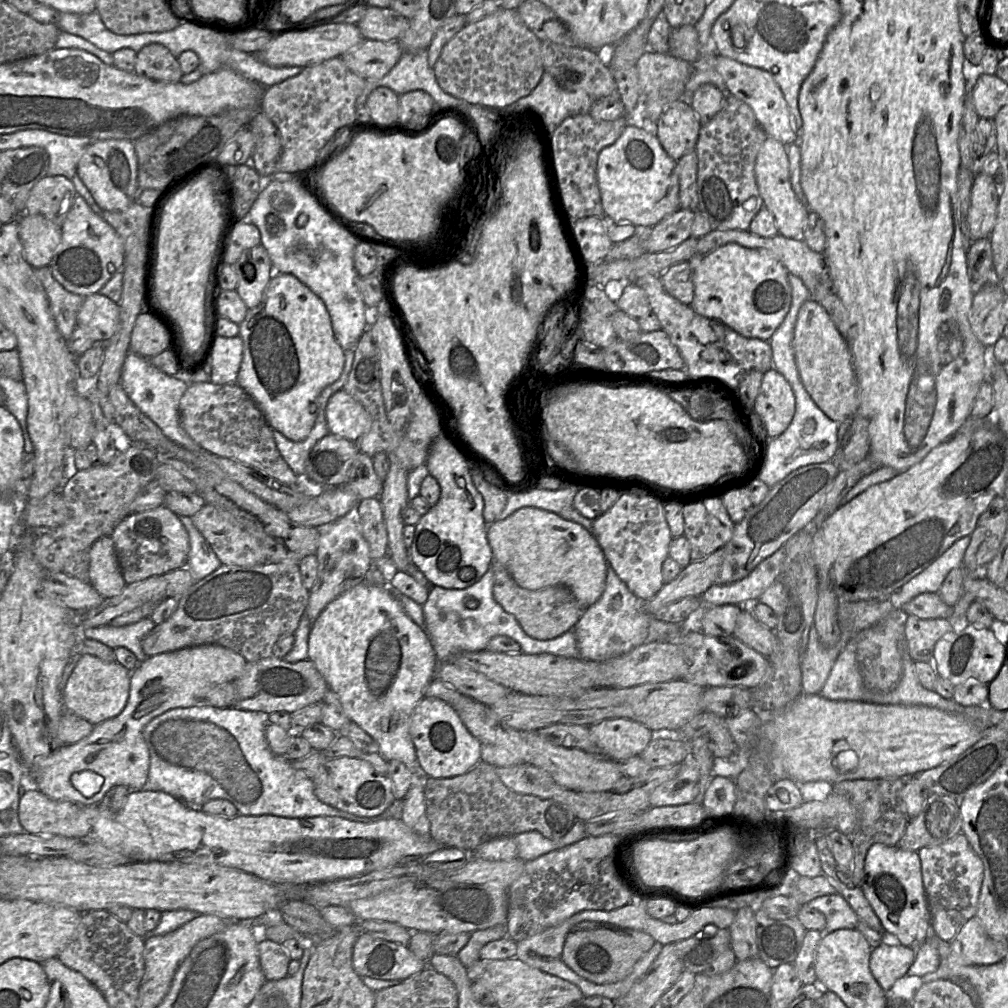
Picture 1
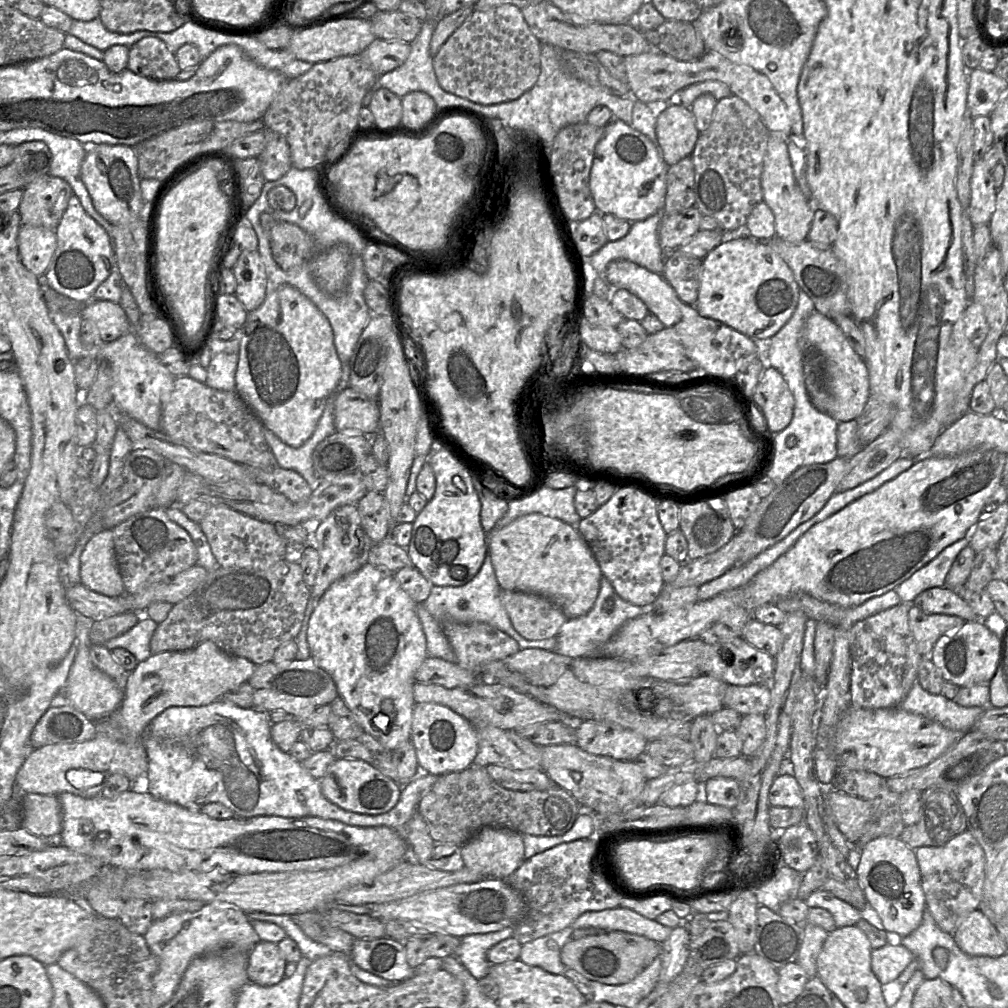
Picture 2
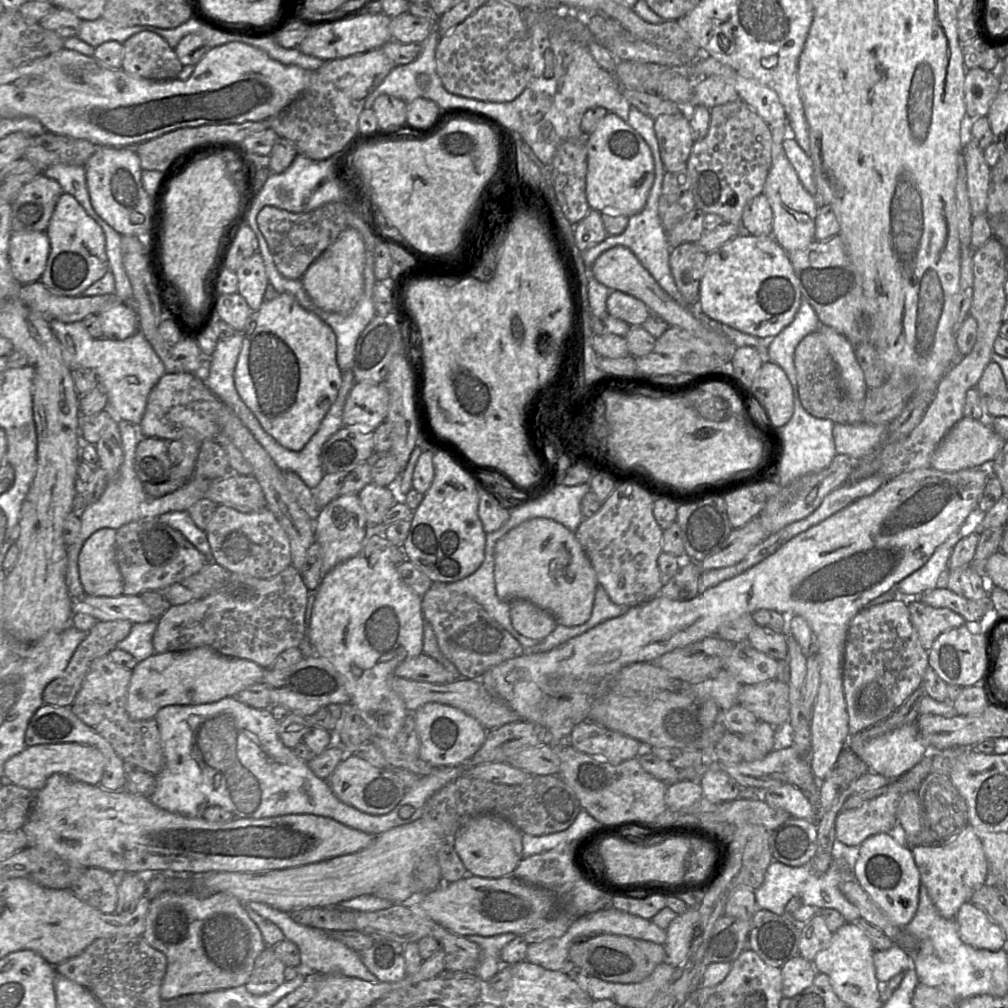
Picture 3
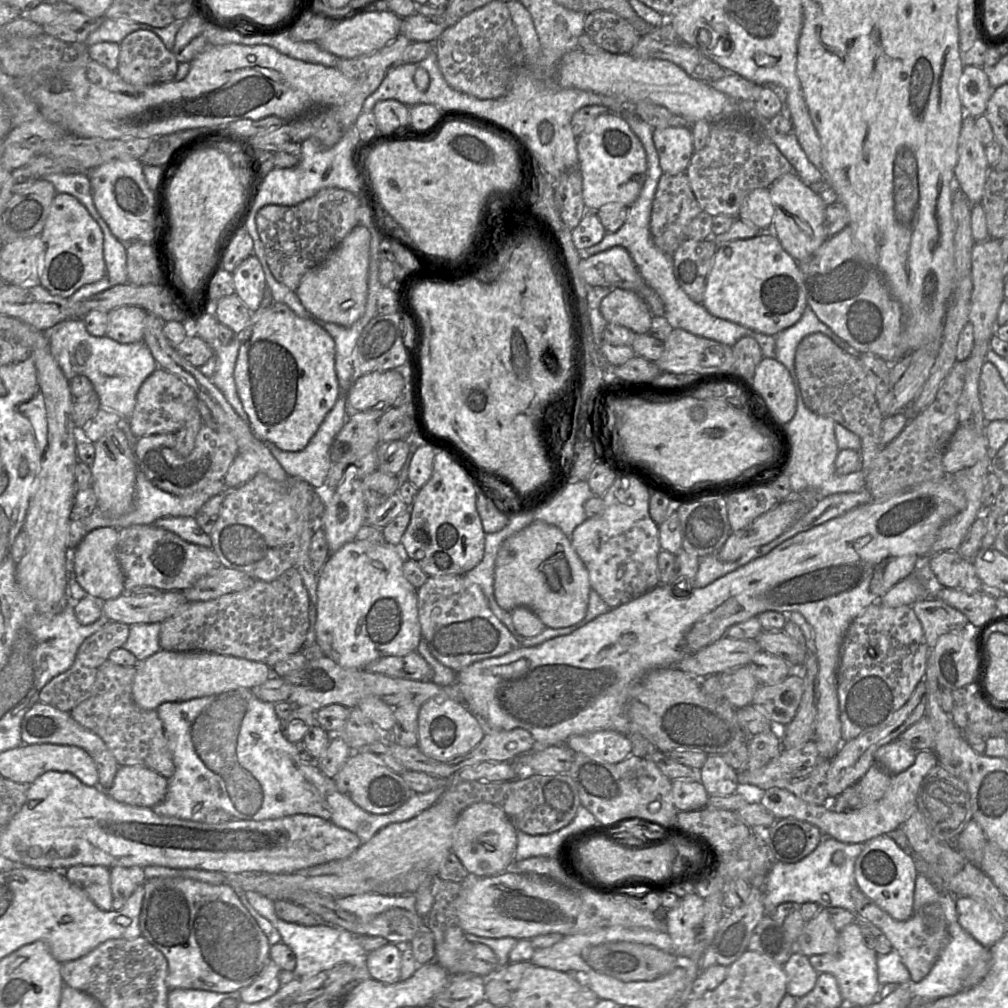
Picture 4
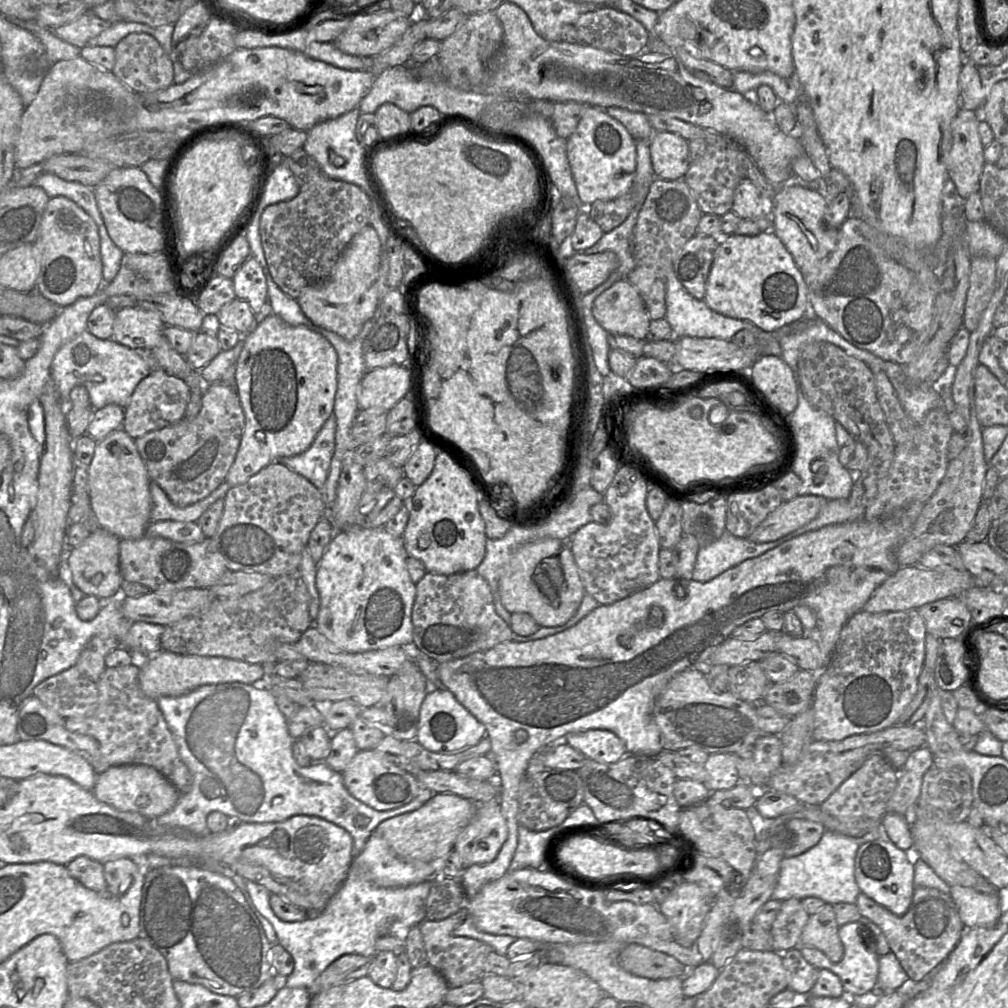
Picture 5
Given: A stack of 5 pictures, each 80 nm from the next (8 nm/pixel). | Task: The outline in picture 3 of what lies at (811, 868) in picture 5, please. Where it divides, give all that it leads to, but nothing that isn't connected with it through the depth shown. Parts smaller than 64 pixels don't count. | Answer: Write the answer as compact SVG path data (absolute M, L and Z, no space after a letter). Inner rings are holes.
M835 841L832 852L832 863L824 874L816 874L811 869L811 862L800 866L791 867L778 862L772 858L768 867L764 881L761 886L754 891L758 908L769 910L776 915L783 916L786 904L795 896L802 899L805 905L814 906L818 909L832 908L840 912L847 923L856 922L861 916L858 908L854 906L841 892L840 883L843 880L854 880L853 875L842 873L843 864L852 870L859 857L860 846L846 846Z

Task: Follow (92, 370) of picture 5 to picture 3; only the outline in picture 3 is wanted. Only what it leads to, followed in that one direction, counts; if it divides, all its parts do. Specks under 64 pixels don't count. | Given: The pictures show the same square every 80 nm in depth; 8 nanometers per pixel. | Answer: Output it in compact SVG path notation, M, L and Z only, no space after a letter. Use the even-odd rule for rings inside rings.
M53 319L49 325L61 344L66 366L71 371L79 368L93 370L105 388L109 409L114 416L138 426L145 413L149 393L166 373L162 360L145 337L137 332L121 341L94 339L87 332L83 321L63 323Z

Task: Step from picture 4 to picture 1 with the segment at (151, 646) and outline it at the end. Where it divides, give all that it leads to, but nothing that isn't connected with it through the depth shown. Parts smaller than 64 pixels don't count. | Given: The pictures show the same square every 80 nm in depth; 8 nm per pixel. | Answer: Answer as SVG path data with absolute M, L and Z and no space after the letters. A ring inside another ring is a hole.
M147 617L122 627L107 624L86 628L83 632L86 638L97 640L111 649L124 647L130 650L138 662L142 663L148 657L142 649L142 641L155 626L154 622Z

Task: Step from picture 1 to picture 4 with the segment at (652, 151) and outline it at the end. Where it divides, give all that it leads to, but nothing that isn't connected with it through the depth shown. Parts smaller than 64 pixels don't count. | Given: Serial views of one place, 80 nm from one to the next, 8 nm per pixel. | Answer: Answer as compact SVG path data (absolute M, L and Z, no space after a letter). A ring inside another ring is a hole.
M608 111L589 122L577 137L577 153L582 197L588 210L599 210L608 203L631 205L638 198L646 180L646 153L621 115Z

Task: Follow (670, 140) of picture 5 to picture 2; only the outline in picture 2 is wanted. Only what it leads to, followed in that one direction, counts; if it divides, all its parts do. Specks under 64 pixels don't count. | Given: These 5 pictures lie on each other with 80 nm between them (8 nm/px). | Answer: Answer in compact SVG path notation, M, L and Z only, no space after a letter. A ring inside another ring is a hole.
M670 104L656 119L656 137L668 166L691 156L700 132L691 108Z

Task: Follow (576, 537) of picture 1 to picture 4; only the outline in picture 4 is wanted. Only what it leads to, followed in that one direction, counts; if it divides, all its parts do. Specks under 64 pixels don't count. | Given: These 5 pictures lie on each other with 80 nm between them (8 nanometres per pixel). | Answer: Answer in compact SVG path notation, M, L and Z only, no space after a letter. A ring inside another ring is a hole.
M534 522L508 537L499 548L494 566L494 596L496 598L497 604L509 612L517 607L524 606L531 609L540 618L546 627L564 628L574 625L584 618L588 607L589 593L591 589L592 588L587 568L572 546L570 537L565 535L561 529L554 525L545 522Z

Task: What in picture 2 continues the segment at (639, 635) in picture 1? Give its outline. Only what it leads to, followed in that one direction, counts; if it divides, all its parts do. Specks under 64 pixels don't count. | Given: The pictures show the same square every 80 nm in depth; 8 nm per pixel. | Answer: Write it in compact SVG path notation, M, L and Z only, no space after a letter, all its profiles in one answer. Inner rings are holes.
M607 578L601 579L600 589L593 607L584 615L567 619L556 635L555 652L569 657L602 657L602 646L607 643L628 620L648 611L622 599Z

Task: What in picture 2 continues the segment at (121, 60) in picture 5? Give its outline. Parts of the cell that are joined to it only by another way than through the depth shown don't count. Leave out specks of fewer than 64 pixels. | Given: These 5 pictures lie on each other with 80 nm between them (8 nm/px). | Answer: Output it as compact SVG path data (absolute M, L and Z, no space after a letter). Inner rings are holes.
M144 37L129 47L127 69L157 80L175 79L181 71L175 54L156 37Z

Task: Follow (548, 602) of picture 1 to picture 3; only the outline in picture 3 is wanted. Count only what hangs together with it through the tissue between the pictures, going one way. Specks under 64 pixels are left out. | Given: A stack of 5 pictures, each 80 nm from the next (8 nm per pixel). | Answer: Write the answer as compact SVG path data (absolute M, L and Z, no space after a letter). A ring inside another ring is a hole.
M516 599L509 606L511 623L524 637L542 640L558 625L551 613L528 600Z

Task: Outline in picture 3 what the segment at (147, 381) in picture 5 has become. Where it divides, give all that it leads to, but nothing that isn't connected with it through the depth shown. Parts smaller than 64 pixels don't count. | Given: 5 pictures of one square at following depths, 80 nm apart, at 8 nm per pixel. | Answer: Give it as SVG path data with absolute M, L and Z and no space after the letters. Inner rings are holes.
M166 372L149 393L145 413L138 425L140 436L166 441L192 437L199 443L214 439L221 432L218 417L222 403L194 373Z

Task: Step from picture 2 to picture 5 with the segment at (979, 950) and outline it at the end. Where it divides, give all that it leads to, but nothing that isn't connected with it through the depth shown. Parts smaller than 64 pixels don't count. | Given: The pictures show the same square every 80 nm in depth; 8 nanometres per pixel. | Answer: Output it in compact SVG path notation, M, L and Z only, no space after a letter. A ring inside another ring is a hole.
M951 886L950 895L966 928L993 928L1001 916L1000 897L983 894L970 887Z

